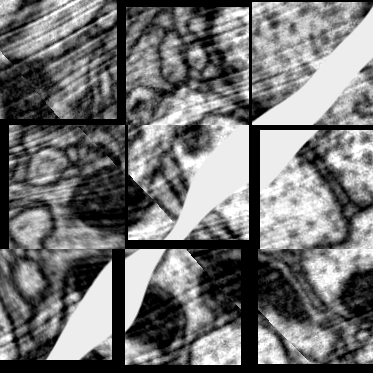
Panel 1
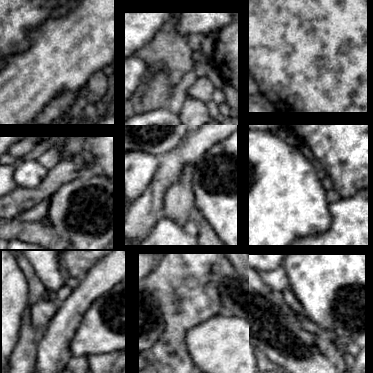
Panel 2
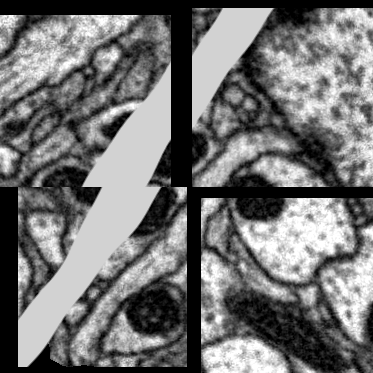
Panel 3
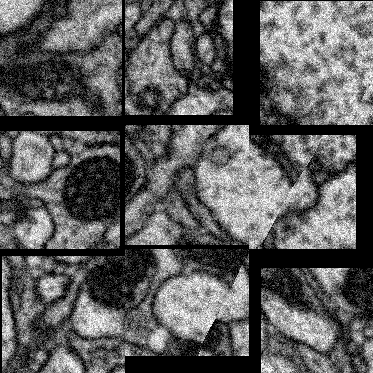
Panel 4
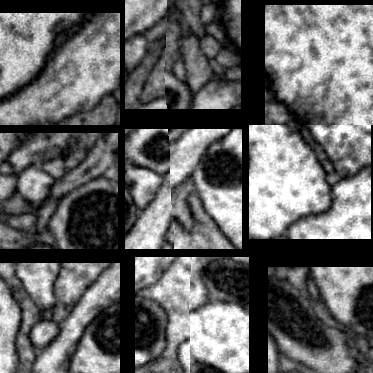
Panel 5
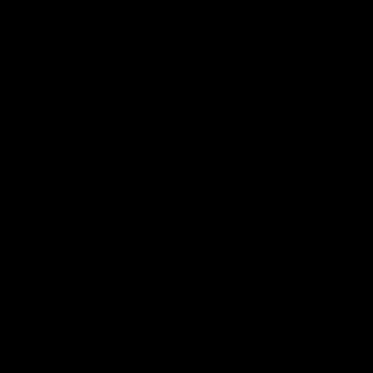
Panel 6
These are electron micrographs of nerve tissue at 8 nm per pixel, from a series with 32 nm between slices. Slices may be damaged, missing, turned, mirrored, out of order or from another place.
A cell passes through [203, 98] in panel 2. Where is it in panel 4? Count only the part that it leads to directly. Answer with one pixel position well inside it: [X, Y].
[206, 49]

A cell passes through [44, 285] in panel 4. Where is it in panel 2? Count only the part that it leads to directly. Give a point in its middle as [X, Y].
[42, 314]

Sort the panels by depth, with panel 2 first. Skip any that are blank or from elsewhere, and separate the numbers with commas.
2, 3, 5, 1, 4

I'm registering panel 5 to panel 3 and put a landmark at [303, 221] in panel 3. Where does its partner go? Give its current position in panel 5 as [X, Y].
[276, 178]

